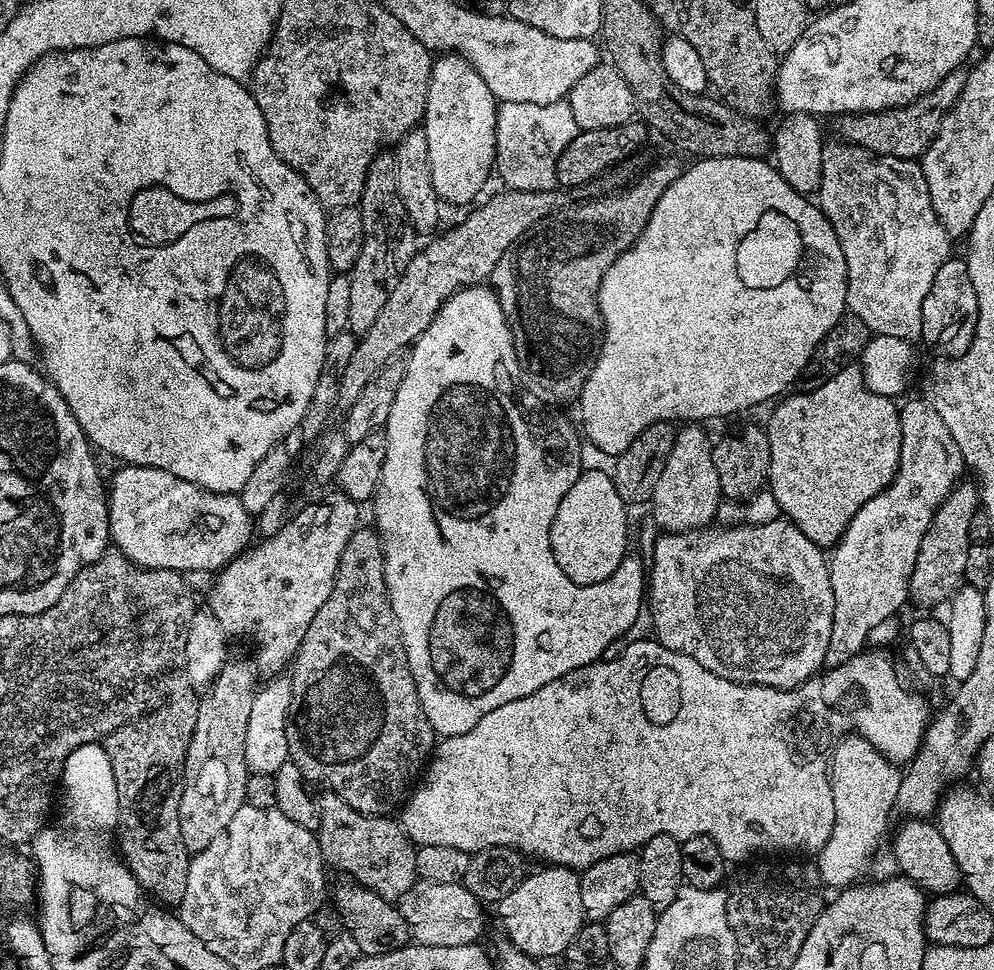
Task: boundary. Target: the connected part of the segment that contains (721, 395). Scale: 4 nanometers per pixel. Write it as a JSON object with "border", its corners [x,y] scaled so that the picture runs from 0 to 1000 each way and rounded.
{"border":[[[714,161],[701,164],[696,168],[700,169],[694,170],[693,173],[691,170],[685,176],[684,182],[666,200],[666,204],[662,204],[662,212],[658,212],[658,216],[654,221],[654,229],[650,229],[650,233],[646,237],[643,245],[616,271],[614,278],[610,278],[610,282],[604,292],[604,298],[602,299],[602,315],[604,316],[604,327],[608,333],[608,345],[600,365],[600,375],[596,379],[594,390],[590,390],[590,398],[584,407],[581,422],[584,421],[584,433],[588,436],[589,446],[587,445],[587,448],[590,451],[590,454],[590,448],[592,448],[593,456],[602,465],[609,466],[613,472],[623,470],[625,466],[630,464],[630,460],[634,460],[634,456],[638,456],[638,452],[642,452],[642,447],[646,447],[646,443],[658,439],[664,433],[673,435],[724,433],[727,429],[736,429],[739,425],[748,425],[752,421],[761,421],[764,416],[771,415],[772,412],[778,411],[777,413],[780,413],[782,410],[788,409],[796,401],[793,399],[796,396],[798,399],[804,393],[811,373],[815,373],[815,369],[819,365],[821,358],[827,353],[827,348],[831,348],[831,344],[835,344],[837,337],[851,325],[853,315],[851,311],[851,268],[847,262],[847,254],[843,254],[843,241],[839,241],[839,233],[835,233],[835,229],[830,225],[827,215],[818,209],[818,207],[816,210],[816,205],[812,201],[797,195],[772,164],[766,163],[760,165],[759,163],[746,163],[745,161]]]}

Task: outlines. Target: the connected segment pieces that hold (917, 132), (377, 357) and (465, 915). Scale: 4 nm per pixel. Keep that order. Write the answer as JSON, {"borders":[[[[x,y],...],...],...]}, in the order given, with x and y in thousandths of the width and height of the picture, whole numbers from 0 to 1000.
{"borders":[[[[969,69],[959,72],[940,89],[938,95],[924,100],[920,105],[909,107],[905,111],[892,111],[889,115],[854,115],[840,121],[841,136],[850,148],[867,151],[884,161],[922,165],[929,162],[930,156],[940,146],[944,134],[950,125],[950,119],[964,105],[968,93],[972,89],[974,75]]],[[[503,196],[500,202],[493,203],[484,214],[476,213],[474,215],[476,219],[460,235],[455,235],[452,239],[444,238],[442,242],[435,245],[440,245],[440,247],[433,248],[428,256],[426,253],[420,259],[418,266],[412,270],[412,274],[408,274],[408,278],[400,287],[400,295],[396,295],[396,299],[392,299],[392,307],[388,307],[388,315],[384,315],[384,320],[380,320],[380,328],[376,328],[376,333],[372,336],[372,340],[366,342],[359,349],[358,360],[352,369],[352,374],[348,376],[348,381],[344,381],[344,390],[340,398],[340,406],[342,407],[341,420],[348,423],[352,419],[356,419],[360,406],[364,406],[364,401],[389,375],[395,374],[401,368],[398,366],[402,362],[405,364],[411,356],[420,351],[429,340],[429,336],[433,336],[433,332],[437,332],[437,328],[448,309],[452,309],[464,297],[486,294],[494,286],[497,274],[501,274],[505,262],[509,262],[509,258],[513,258],[513,254],[518,252],[528,239],[532,239],[541,229],[545,229],[545,225],[555,222],[556,219],[564,213],[565,207],[563,207],[562,200],[564,201],[559,196],[553,198]]],[[[423,907],[400,929],[413,968],[429,975],[469,975],[478,973],[487,961],[487,940],[484,929],[467,915],[466,910],[438,911]]]]}

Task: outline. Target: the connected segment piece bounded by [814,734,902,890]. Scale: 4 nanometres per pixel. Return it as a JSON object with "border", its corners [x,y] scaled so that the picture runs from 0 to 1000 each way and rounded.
{"border":[[[854,757],[841,766],[835,780],[837,855],[831,872],[819,882],[826,912],[833,914],[834,911],[837,918],[848,918],[864,904],[861,902],[876,885],[885,860],[893,852],[893,840],[901,833],[906,799],[906,793],[871,765],[871,761]]]}

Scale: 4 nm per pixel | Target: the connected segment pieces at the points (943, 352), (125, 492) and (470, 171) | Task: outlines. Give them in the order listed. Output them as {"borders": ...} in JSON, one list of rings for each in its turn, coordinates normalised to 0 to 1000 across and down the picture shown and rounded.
{"borders":[[[[956,266],[948,270],[944,282],[940,282],[936,303],[932,303],[932,311],[928,311],[926,351],[934,354],[946,366],[943,368],[966,367],[976,357],[983,336],[984,303],[980,303],[980,294],[976,292],[974,269],[970,266]]],[[[131,478],[118,481],[108,500],[109,552],[119,568],[140,586],[162,586],[182,592],[191,589],[216,591],[242,572],[255,560],[255,529],[247,526],[240,510],[209,507],[195,497],[187,497],[162,482]]],[[[443,56],[435,63],[435,79],[429,97],[429,113],[425,125],[425,135],[433,151],[433,175],[437,184],[437,196],[448,211],[474,211],[479,201],[487,194],[491,180],[496,180],[499,168],[499,112],[501,104],[493,97],[493,89],[464,58]]]]}

